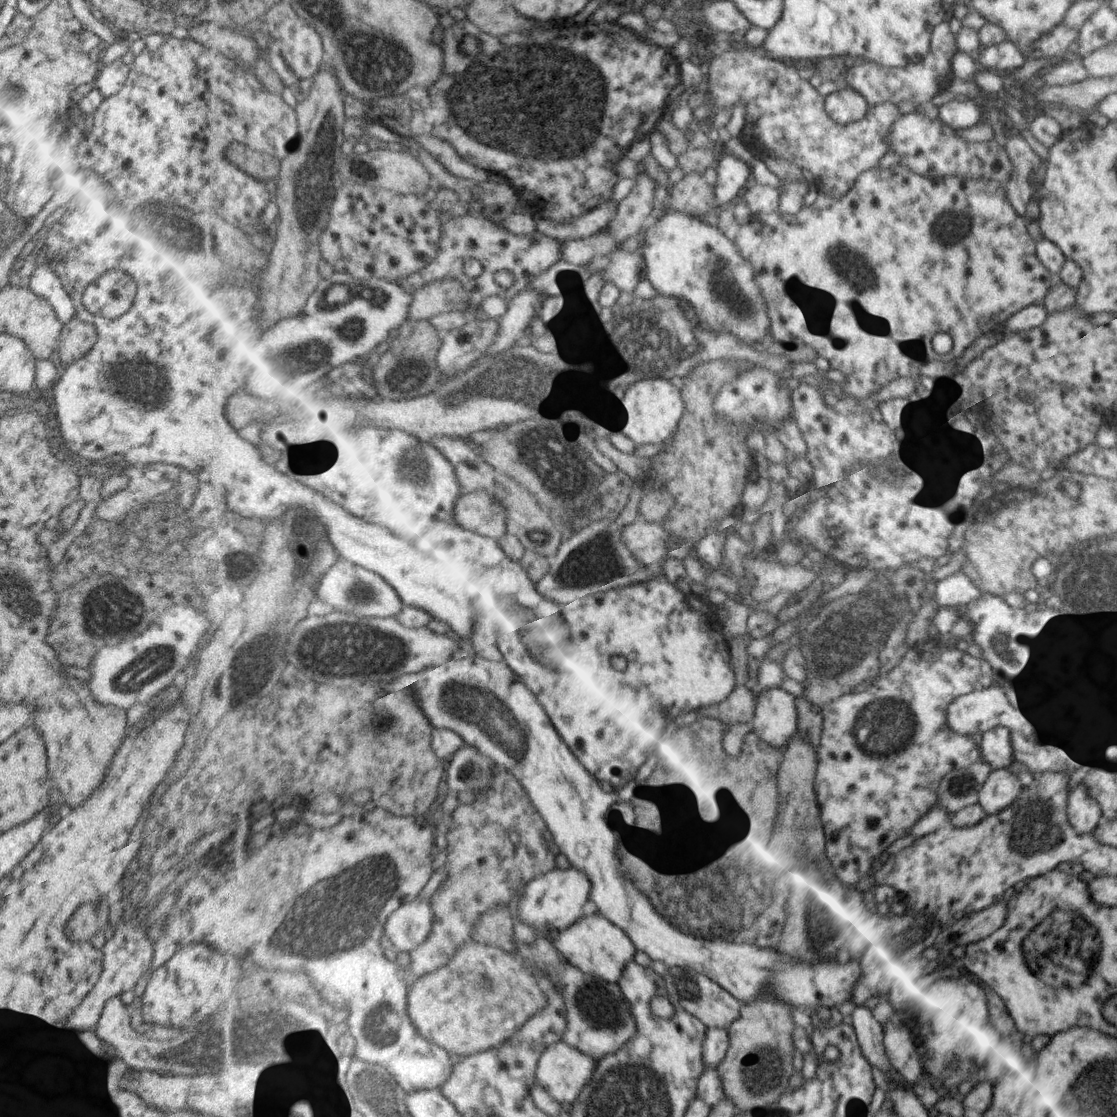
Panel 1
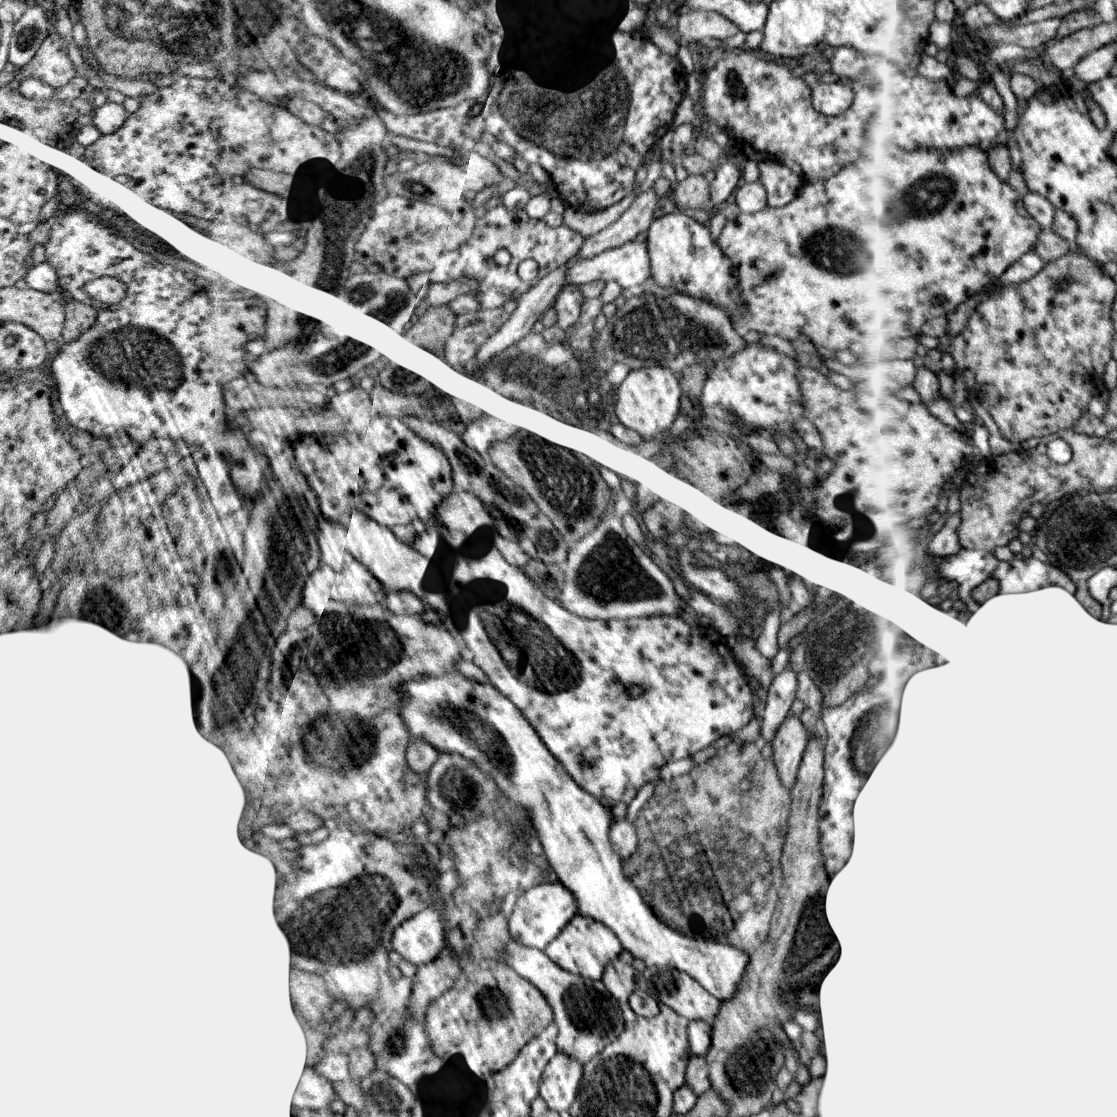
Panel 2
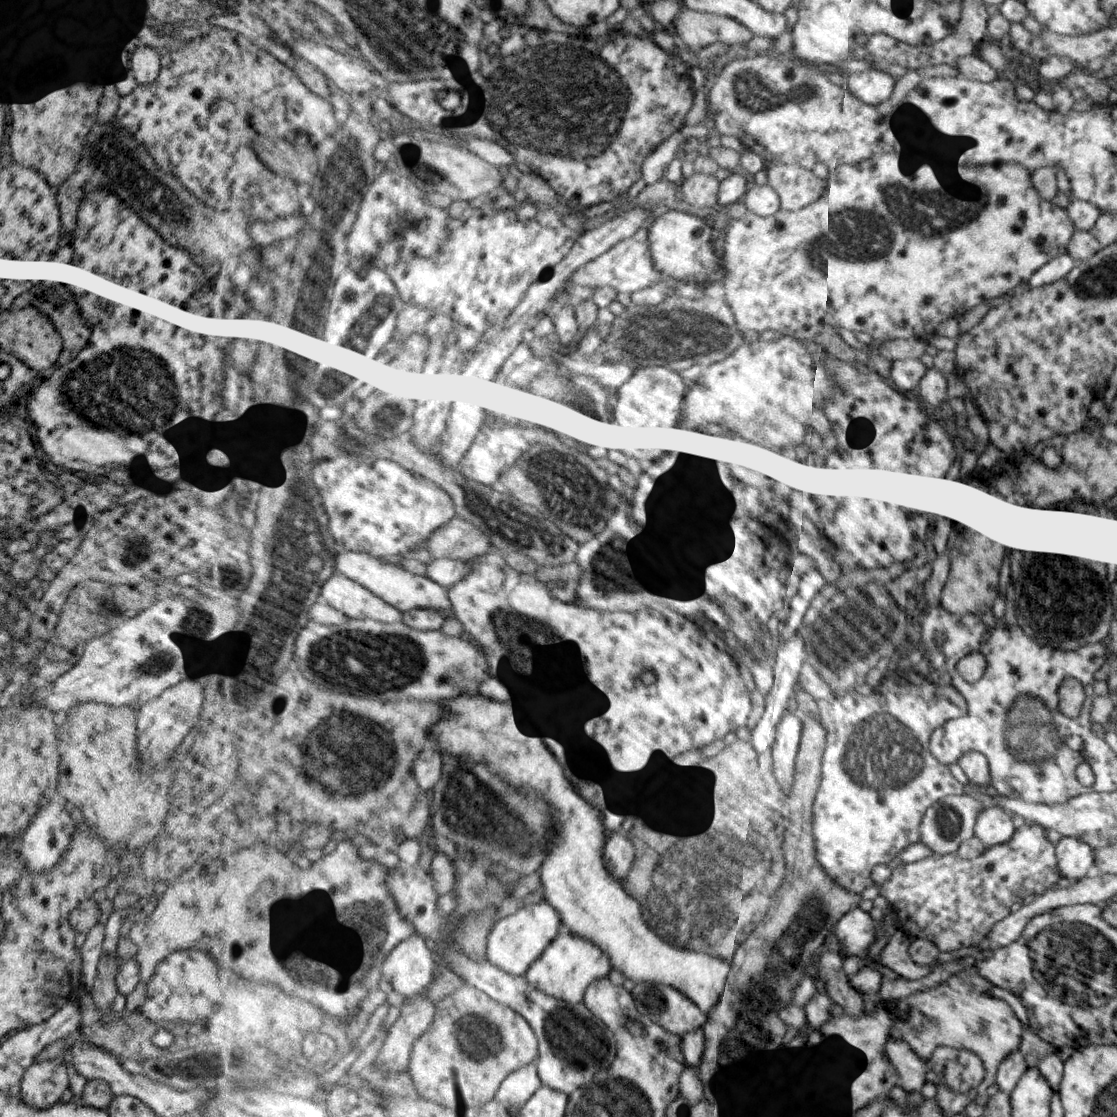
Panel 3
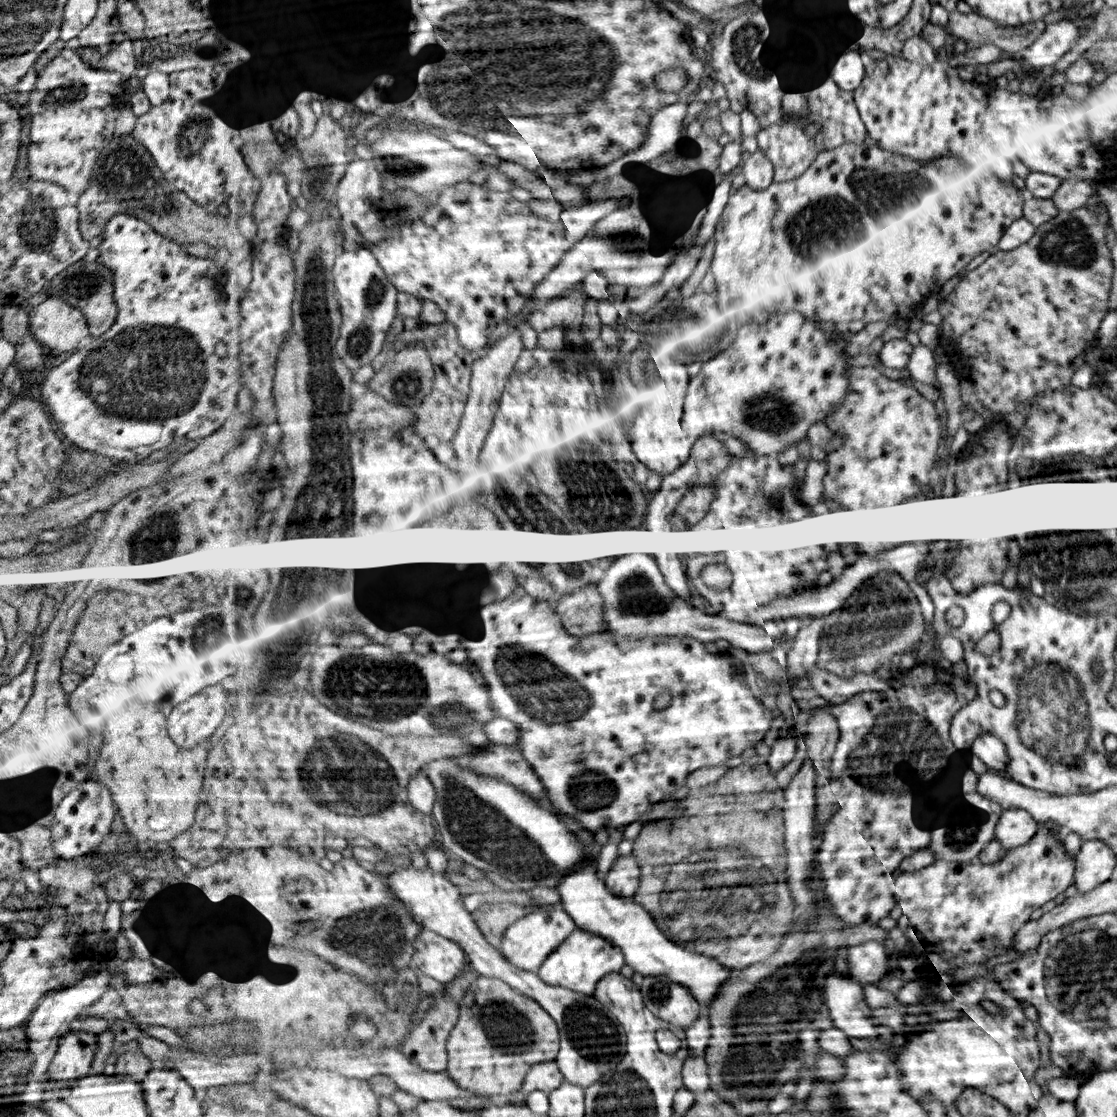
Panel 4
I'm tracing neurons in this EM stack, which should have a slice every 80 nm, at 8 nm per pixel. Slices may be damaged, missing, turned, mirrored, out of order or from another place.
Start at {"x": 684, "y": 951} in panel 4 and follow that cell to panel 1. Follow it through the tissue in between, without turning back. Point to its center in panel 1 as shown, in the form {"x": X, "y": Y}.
{"x": 487, "y": 703}

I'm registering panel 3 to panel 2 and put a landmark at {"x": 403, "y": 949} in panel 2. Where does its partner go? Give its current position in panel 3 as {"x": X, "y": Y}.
{"x": 389, "y": 981}

